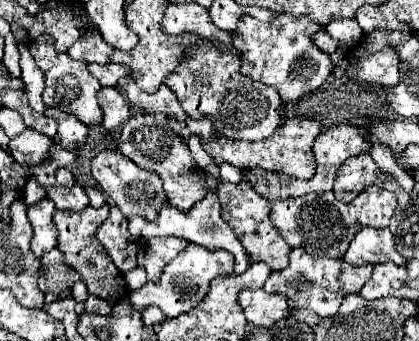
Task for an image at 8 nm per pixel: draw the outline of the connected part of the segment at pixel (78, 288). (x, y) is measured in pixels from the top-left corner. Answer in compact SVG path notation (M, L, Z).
M77 282L77 284L73 286L73 296L75 296L75 300L77 300L77 306L75 306L77 314L83 314L83 302L85 302L85 298L89 296L89 292L87 292L87 288L85 288L83 282Z

